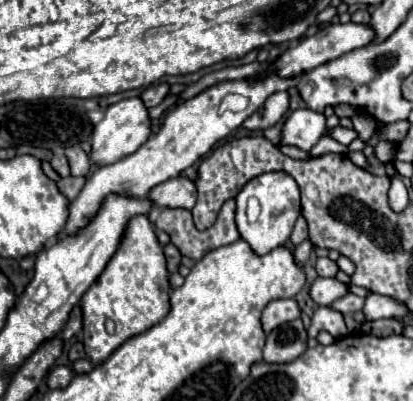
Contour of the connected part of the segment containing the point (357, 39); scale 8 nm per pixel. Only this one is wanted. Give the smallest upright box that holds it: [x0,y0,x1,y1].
[269,22,375,78]

